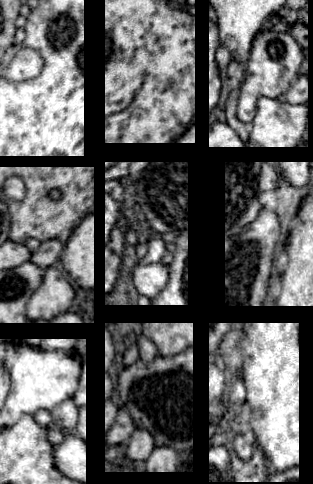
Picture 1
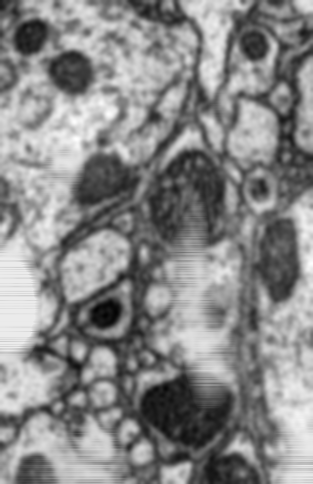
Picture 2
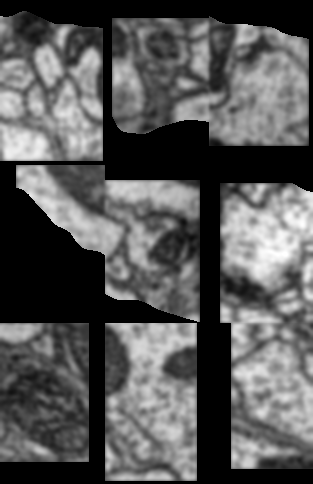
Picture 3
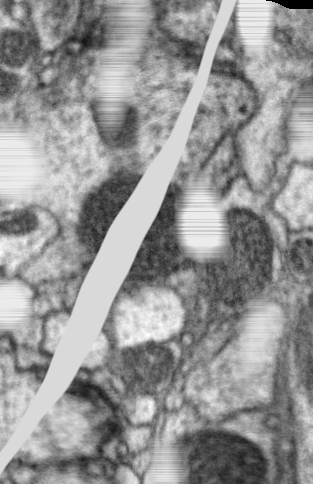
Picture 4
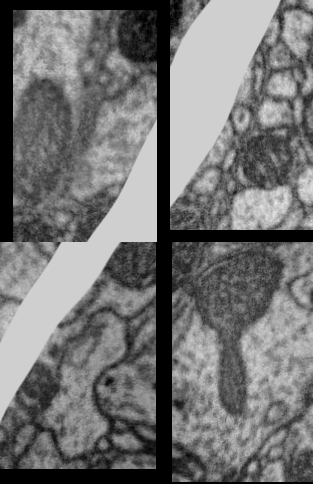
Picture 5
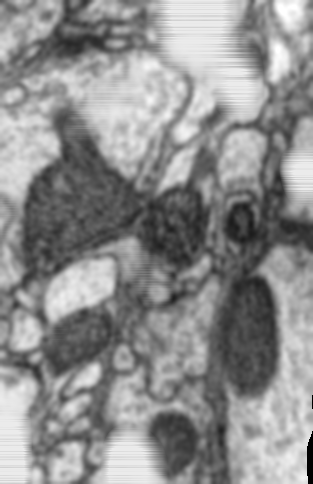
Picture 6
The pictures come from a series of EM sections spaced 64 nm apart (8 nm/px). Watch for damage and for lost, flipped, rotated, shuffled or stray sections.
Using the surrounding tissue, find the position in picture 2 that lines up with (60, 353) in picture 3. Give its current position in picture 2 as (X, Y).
(126, 209)

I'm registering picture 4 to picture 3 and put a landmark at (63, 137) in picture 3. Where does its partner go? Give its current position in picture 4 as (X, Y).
(77, 261)

